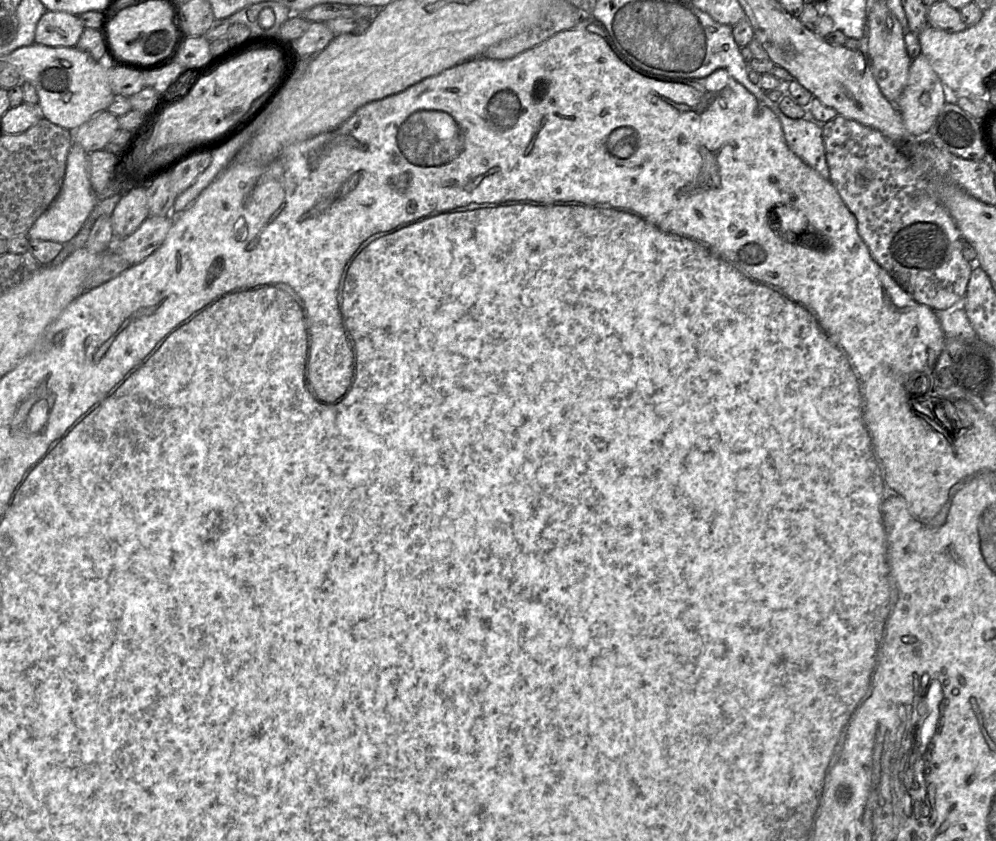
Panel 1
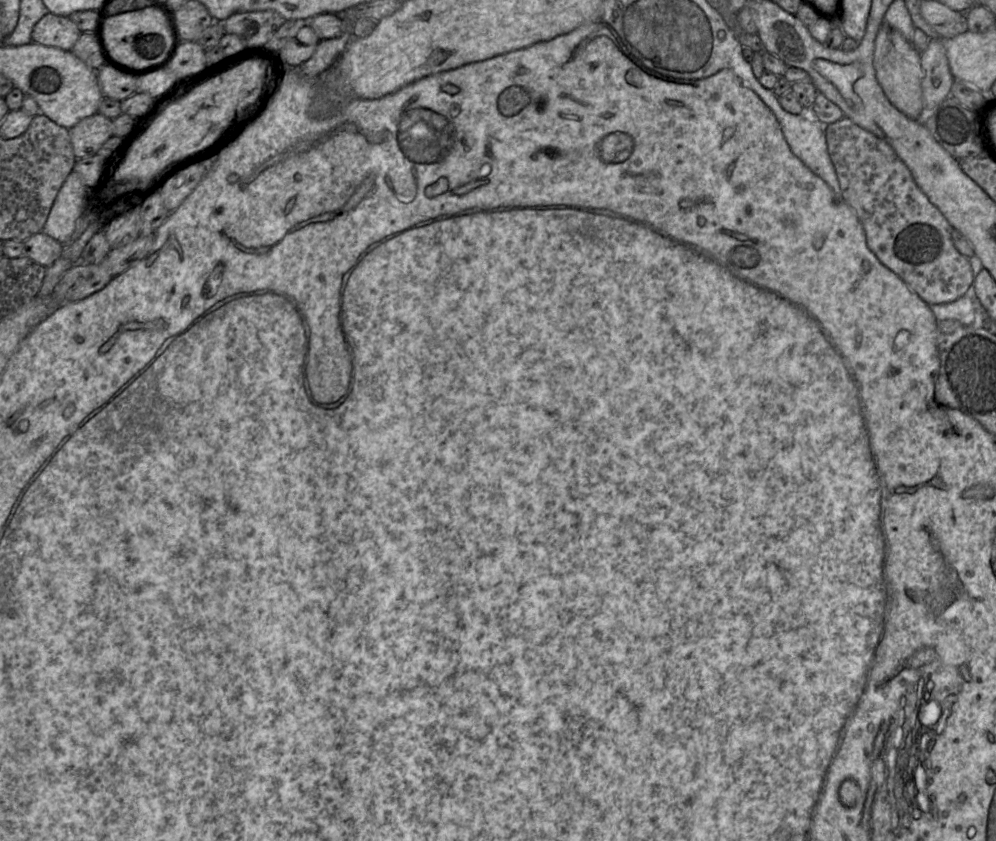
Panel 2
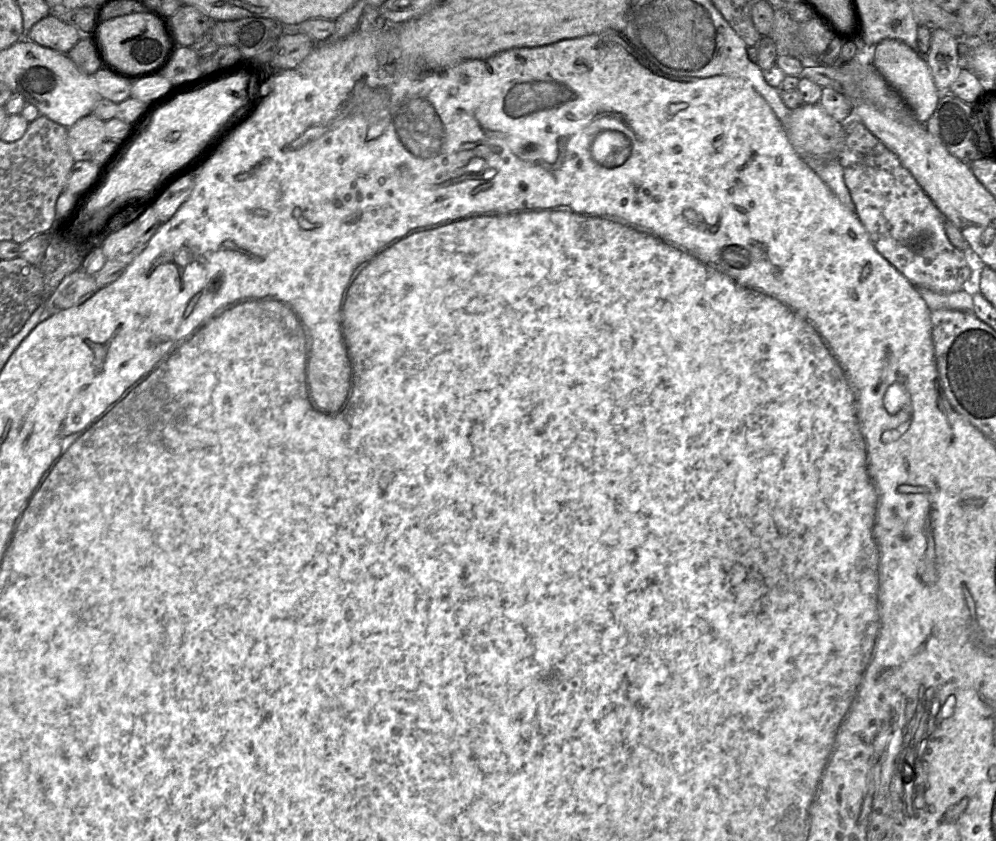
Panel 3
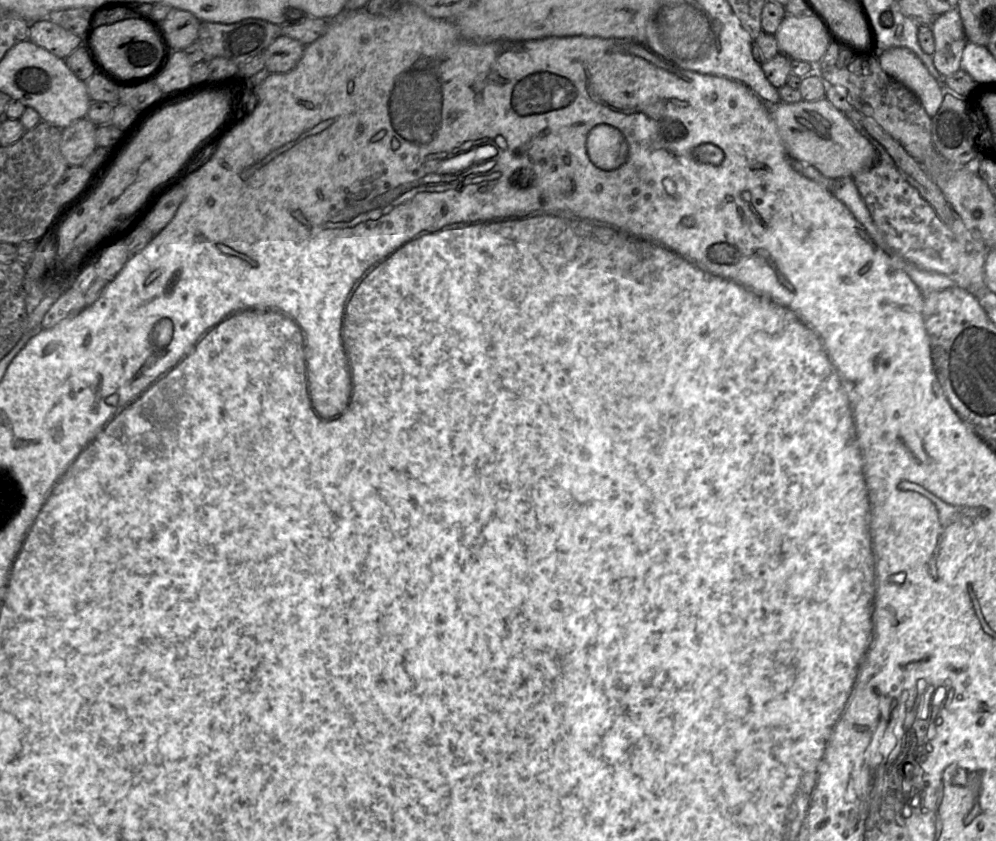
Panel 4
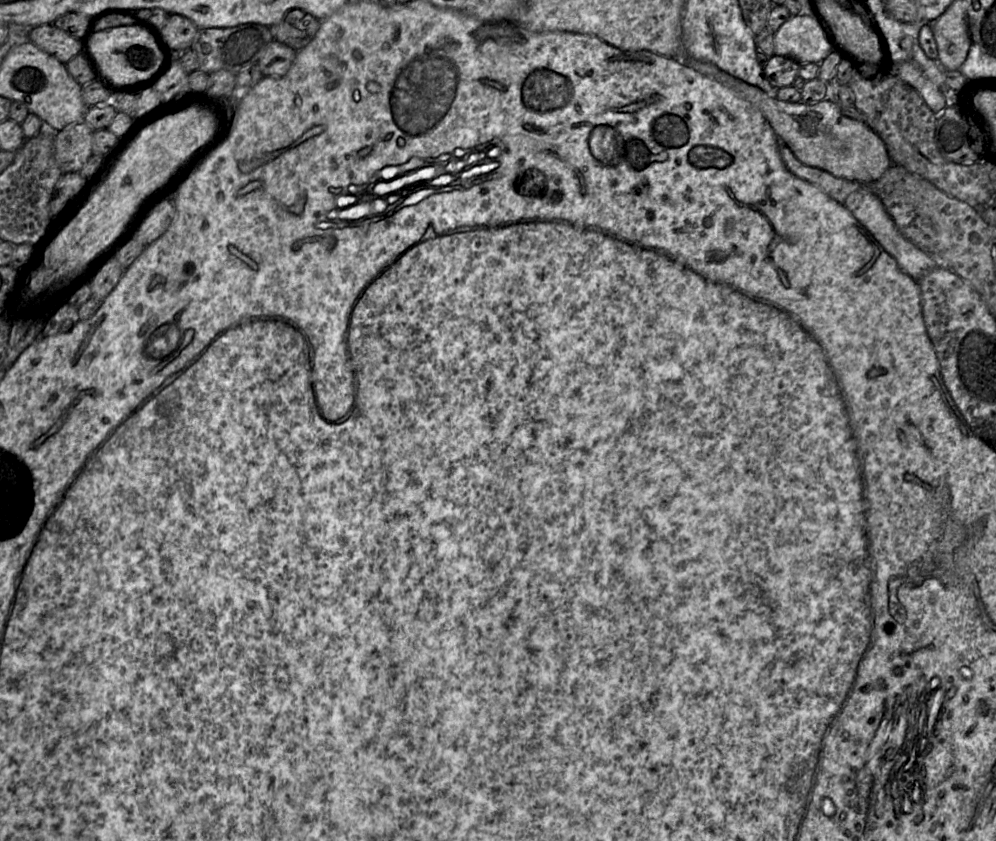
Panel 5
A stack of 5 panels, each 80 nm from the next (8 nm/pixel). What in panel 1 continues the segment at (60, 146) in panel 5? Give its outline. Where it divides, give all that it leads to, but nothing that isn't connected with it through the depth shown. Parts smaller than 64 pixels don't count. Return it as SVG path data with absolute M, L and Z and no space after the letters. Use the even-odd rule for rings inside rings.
M106 110L71 132L73 143L80 146L86 153L91 153L103 150L119 129L119 117Z

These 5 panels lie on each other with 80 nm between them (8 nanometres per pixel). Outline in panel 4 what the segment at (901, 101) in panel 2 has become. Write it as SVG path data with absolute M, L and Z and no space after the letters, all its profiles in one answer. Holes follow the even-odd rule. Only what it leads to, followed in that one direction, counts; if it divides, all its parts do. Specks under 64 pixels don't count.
M893 47L880 52L877 58L881 69L910 89L932 118L941 106L945 87L929 73L917 55L908 48Z

